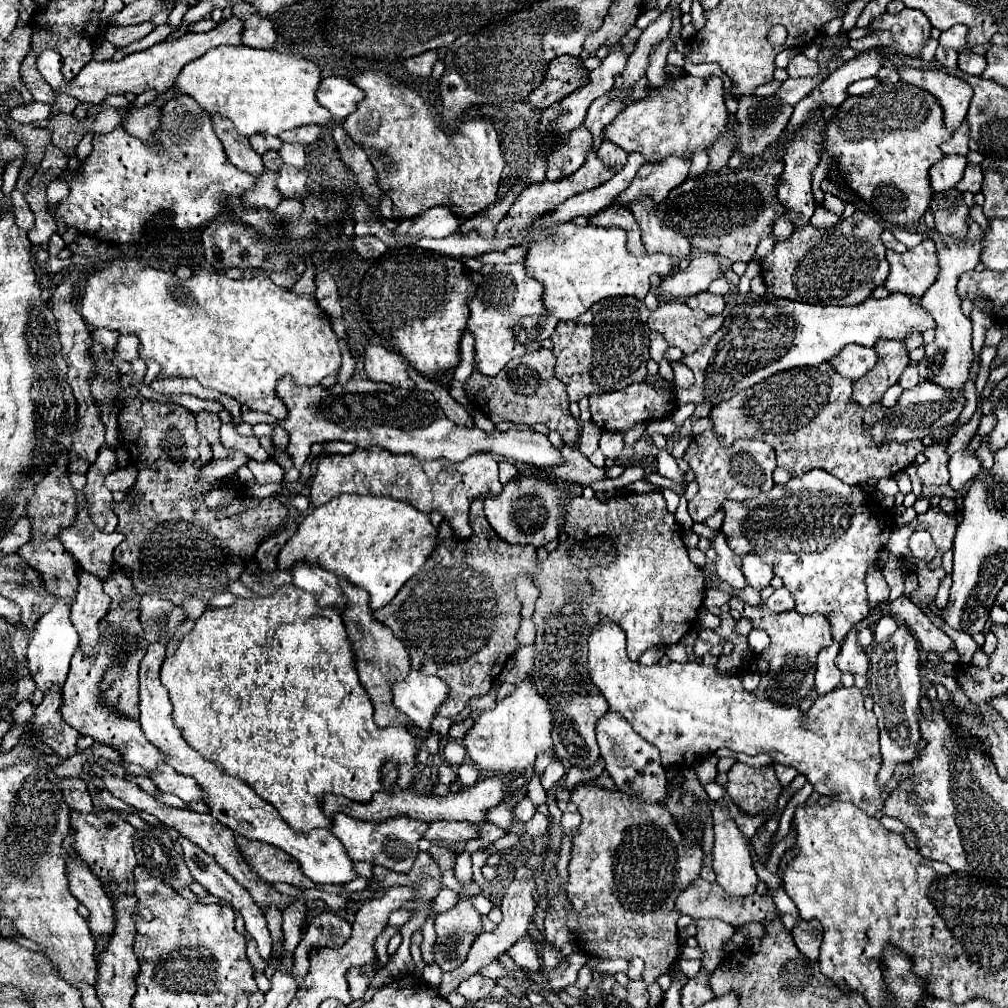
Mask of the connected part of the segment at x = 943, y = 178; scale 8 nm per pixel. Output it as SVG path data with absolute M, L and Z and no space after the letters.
M946 157L942 161L938 161L934 167L930 167L928 175L930 175L930 187L934 193L952 189L964 173L966 167L966 157Z

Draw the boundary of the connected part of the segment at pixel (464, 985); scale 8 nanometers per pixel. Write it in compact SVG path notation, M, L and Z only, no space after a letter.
M472 975L466 981L460 983L458 993L468 1001L468 1003L478 1003L490 997L490 991L494 989L496 981L488 979L488 977L480 977L480 975Z

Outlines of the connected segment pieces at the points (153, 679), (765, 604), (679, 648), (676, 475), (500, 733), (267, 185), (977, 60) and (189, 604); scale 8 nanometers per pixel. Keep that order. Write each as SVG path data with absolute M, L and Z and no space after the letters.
M154 643L148 647L146 657L140 663L140 725L146 735L146 739L158 747L166 755L166 763L182 775L194 777L202 789L206 789L206 805L210 807L212 815L226 827L230 827L236 835L256 839L270 843L278 849L284 849L294 859L298 859L302 871L306 877L310 877L314 883L334 883L334 885L346 885L356 877L356 871L352 869L352 861L340 841L328 831L328 829L314 829L310 833L296 833L280 815L278 811L260 799L250 785L240 781L238 777L226 775L216 763L206 761L198 751L194 751L182 737L180 729L172 721L172 703L168 697L168 691L160 683L160 667L164 663L166 649L162 643Z
M780 587L766 601L762 601L762 609L766 609L768 613L790 611L790 609L794 609L794 599L792 599L792 595L790 595L790 591L786 587Z
M676 643L676 645L670 645L666 649L666 655L672 659L672 661L678 661L678 663L688 663L688 653L686 653L686 647L682 643Z
M662 451L656 459L656 467L658 467L658 473L676 481L676 483L684 483L684 471L678 467L676 459L668 453L668 451Z
M526 677L516 683L516 691L510 697L498 701L496 709L482 711L480 717L476 717L462 745L466 747L470 761L484 773L524 773L534 767L534 761L540 753L554 753L550 729L550 703L536 691L530 677Z
M266 171L260 177L256 189L242 199L242 205L250 209L276 209L282 201L282 195L276 189L276 177L276 171Z
M960 49L958 69L968 73L968 75L980 75L982 69L986 69L986 59L982 55L972 53L970 49Z
M188 597L188 599L184 599L182 607L184 607L184 611L186 611L188 619L198 619L198 617L204 613L206 603L204 603L204 601L200 601L200 599L196 599L196 597Z

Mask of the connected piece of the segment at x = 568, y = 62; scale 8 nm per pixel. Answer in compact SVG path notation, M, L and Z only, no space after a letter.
M562 55L550 61L544 81L530 93L528 101L538 109L546 109L572 91L580 89L580 81L586 81L588 77L588 69L584 69L582 63L584 61L574 55Z

